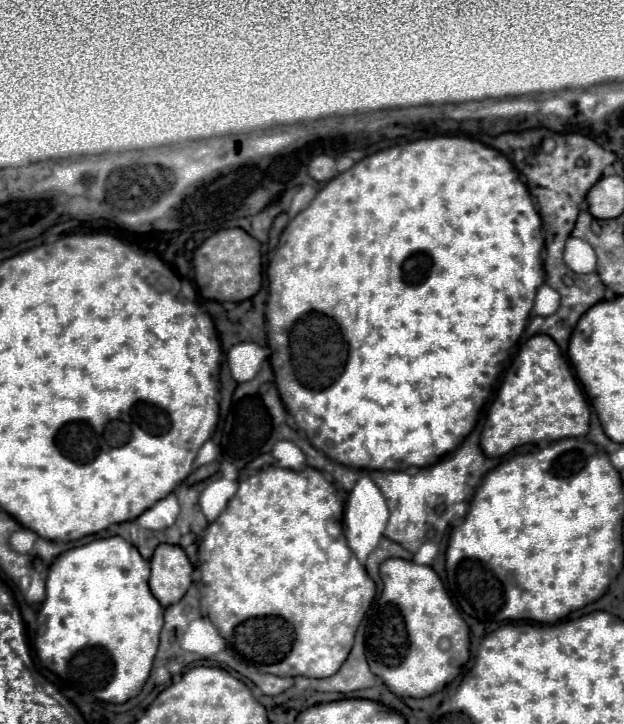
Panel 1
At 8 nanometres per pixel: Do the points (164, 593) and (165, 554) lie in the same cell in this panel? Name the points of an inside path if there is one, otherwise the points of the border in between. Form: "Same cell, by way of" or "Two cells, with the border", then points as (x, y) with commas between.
Same cell, by way of (157, 590), (158, 558)

